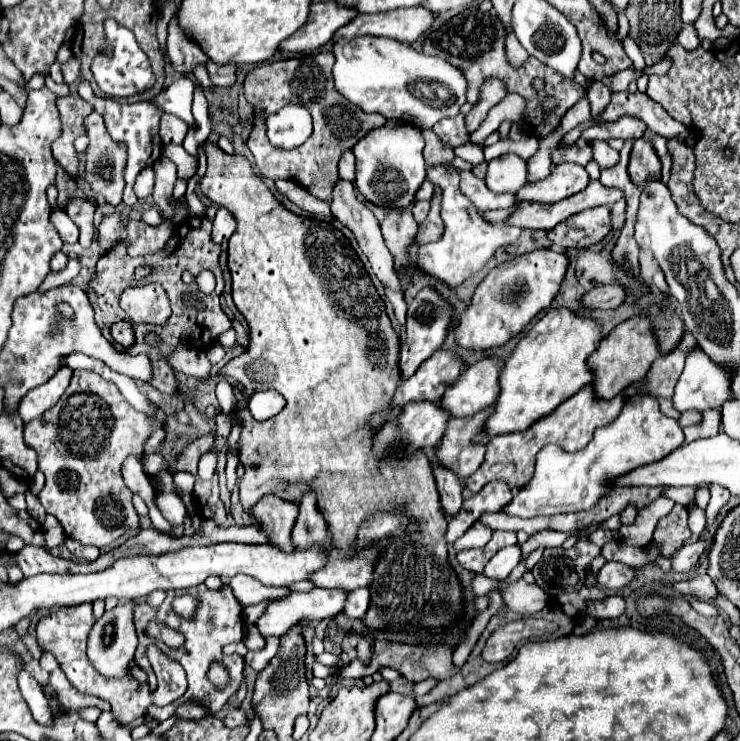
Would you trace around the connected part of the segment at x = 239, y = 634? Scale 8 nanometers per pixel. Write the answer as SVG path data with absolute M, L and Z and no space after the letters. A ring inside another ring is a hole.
M201 583L201 585L193 587L193 589L189 589L187 595L193 595L193 597L199 599L199 605L197 605L197 611L195 611L193 619L185 619L185 617L181 617L179 613L173 611L171 603L173 603L173 599L175 599L177 593L183 593L183 591L167 591L167 597L165 597L163 605L157 607L157 609L153 609L153 607L149 607L149 605L145 605L145 603L135 603L135 609L133 609L133 621L135 621L135 629L137 629L137 637L139 637L139 645L137 645L135 651L135 661L147 671L148 685L151 690L157 688L157 679L156 675L153 675L153 669L151 669L147 657L145 657L145 647L147 647L149 643L153 643L153 637L149 637L149 635L145 633L149 621L161 621L163 625L169 625L171 629L177 629L177 631L185 637L185 645L183 645L181 649L171 649L167 655L183 665L183 669L185 669L185 673L187 673L189 689L185 691L185 695L183 695L181 699L177 699L177 701L171 703L171 705L165 705L165 707L151 705L151 707L147 709L147 715L151 715L153 719L157 719L159 723L165 721L165 719L169 719L169 717L175 713L175 709L177 709L181 703L189 701L189 699L201 701L201 703L207 705L213 713L219 711L219 709L229 701L229 697L239 689L239 685L241 685L241 681L243 681L243 667L245 667L243 657L239 657L239 655L223 655L223 647L225 647L227 643L239 643L239 641L243 639L243 625L245 625L245 621L243 621L243 609L241 609L241 605L235 601L235 597L233 597L233 593L231 593L231 587L225 583L225 585L221 585L217 591L211 591L211 589L205 587L205 583ZM211 661L223 661L223 663L227 665L227 669L229 669L231 681L229 681L229 685L227 685L223 691L215 689L215 687L207 681L207 669L209 669Z

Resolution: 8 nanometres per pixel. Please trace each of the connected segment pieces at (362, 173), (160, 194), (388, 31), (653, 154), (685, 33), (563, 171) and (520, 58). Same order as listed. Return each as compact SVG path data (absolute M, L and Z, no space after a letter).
M417 127L399 129L375 129L353 147L355 153L355 187L373 205L393 205L411 207L415 203L415 193L425 181L425 161L423 161L423 137Z
M159 157L159 161L153 165L155 171L155 187L153 187L153 201L157 203L157 207L161 209L165 219L171 219L173 211L169 205L171 193L173 193L173 185L177 179L177 167L175 163L171 163L167 157Z
M423 5L419 7L401 7L375 15L359 15L349 25L341 27L333 41L339 37L357 37L357 35L375 35L389 37L401 43L417 41L437 19L437 13L429 13Z
M645 137L635 139L629 159L629 175L635 185L643 185L643 181L649 175L661 175L661 161L657 157L657 151L653 149L653 143Z
M687 24L684 25L677 35L677 42L681 43L685 49L695 49L695 47L700 46L700 41L698 38L698 34L693 25Z
M561 163L561 165L553 167L549 177L521 187L517 191L517 199L555 203L555 201L561 201L569 195L583 191L587 187L587 183L589 183L589 175L587 175L585 167L581 167L577 163Z
M511 32L506 39L505 51L508 61L515 68L519 68L529 58L527 51L525 51L516 39L513 32Z

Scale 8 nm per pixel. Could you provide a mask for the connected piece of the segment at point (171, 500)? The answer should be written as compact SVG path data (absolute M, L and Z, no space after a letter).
M169 493L169 495L157 497L157 507L159 507L161 515L171 523L171 527L183 525L183 519L187 517L187 509L177 495Z

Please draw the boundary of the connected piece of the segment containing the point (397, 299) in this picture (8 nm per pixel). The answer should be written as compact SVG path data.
M385 289L385 295L387 295L387 299L389 299L391 305L393 305L397 323L399 323L401 329L403 329L403 325L405 325L405 313L407 313L407 303L405 303L403 293L401 293L401 291L389 291L389 289Z

